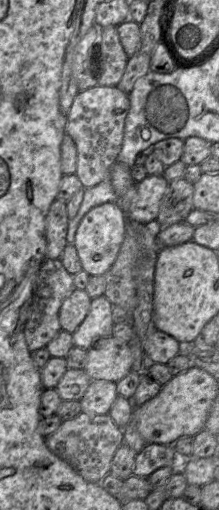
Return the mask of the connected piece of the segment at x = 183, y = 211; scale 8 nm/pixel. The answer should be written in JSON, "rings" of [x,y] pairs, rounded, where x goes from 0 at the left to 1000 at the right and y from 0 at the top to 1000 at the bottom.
{"rings":[[[840,347],[772,357],[735,394],[717,439],[735,447],[849,435],[849,427],[886,406],[886,361]]]}

